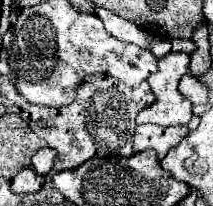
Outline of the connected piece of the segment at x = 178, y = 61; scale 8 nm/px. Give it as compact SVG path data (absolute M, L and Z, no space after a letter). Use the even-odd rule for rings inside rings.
M170 51L166 57L158 59L158 71L148 77L148 83L156 95L156 101L150 109L138 113L138 123L152 125L186 125L192 119L192 103L178 91L178 81L182 75L190 73L188 69L190 55Z

